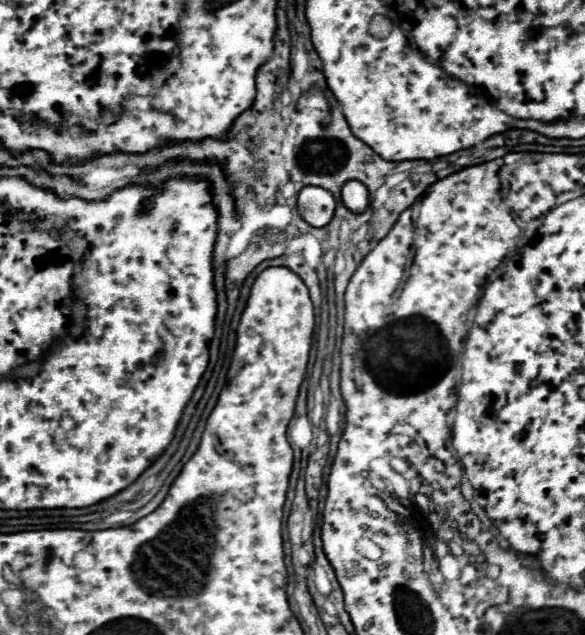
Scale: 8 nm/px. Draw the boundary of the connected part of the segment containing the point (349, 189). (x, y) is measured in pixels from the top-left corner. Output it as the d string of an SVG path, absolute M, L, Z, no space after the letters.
M347 181L341 191L343 205L353 213L363 213L369 207L369 191L359 181Z

